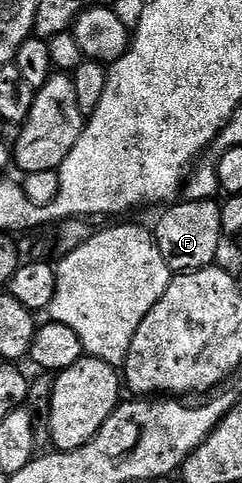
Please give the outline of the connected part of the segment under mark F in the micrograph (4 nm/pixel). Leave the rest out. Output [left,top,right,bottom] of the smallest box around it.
[153,199,225,274]

